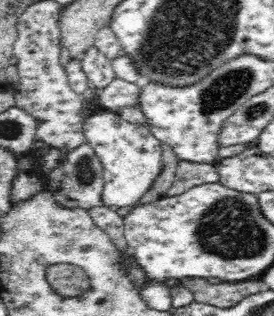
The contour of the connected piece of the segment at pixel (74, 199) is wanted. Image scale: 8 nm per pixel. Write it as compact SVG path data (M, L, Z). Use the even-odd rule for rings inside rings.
M83 142L77 148L66 152L59 167L63 169L64 174L62 187L59 191L54 192L59 205L63 205L65 208L77 207L81 209L104 206L101 198L104 187L102 162L89 143Z

